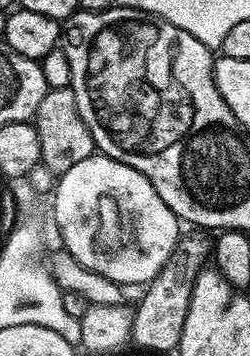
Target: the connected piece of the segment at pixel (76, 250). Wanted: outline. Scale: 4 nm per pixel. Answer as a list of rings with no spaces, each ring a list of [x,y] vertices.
[[[94,152],[79,164],[58,175],[54,193],[57,228],[60,229],[62,249],[67,250],[85,268],[119,283],[124,288],[142,287],[165,268],[169,256],[181,237],[180,219],[157,196],[157,188],[137,168],[121,164],[109,156]]]

